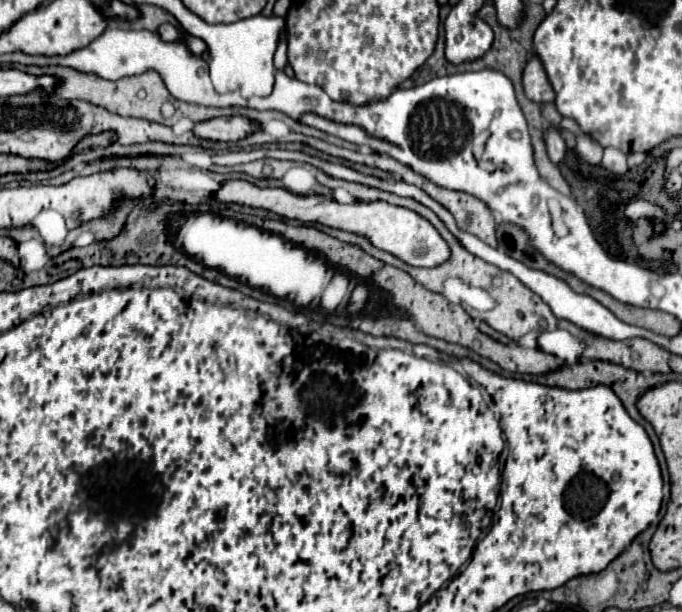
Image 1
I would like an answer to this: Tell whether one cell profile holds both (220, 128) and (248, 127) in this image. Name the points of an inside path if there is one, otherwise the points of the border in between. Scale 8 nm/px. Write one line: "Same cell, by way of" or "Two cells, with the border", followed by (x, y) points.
Same cell, by way of (234, 129)

